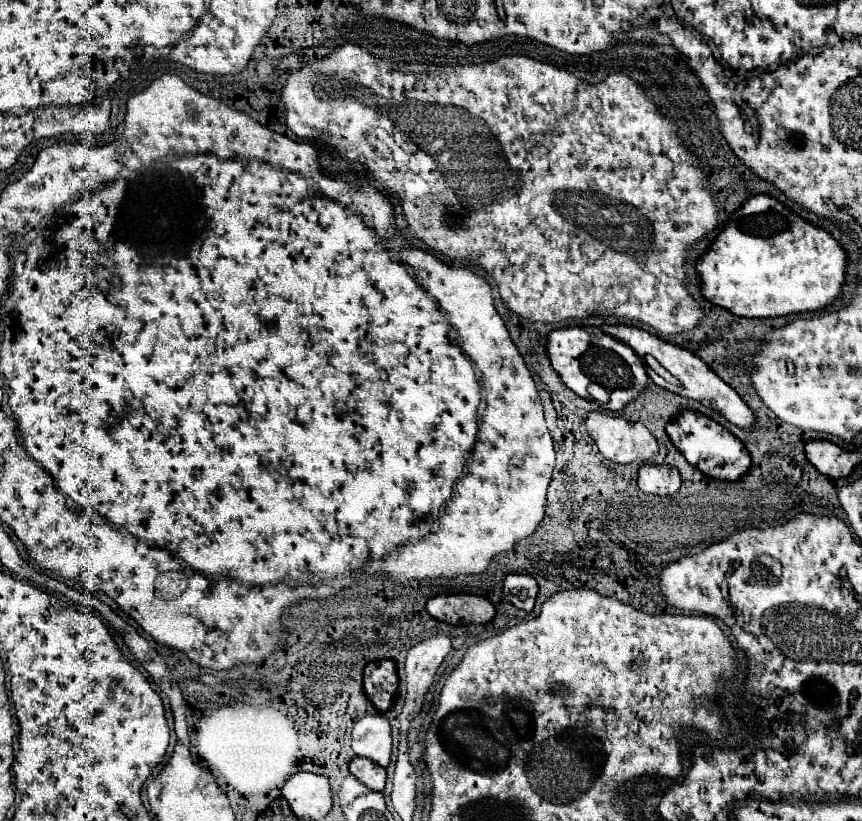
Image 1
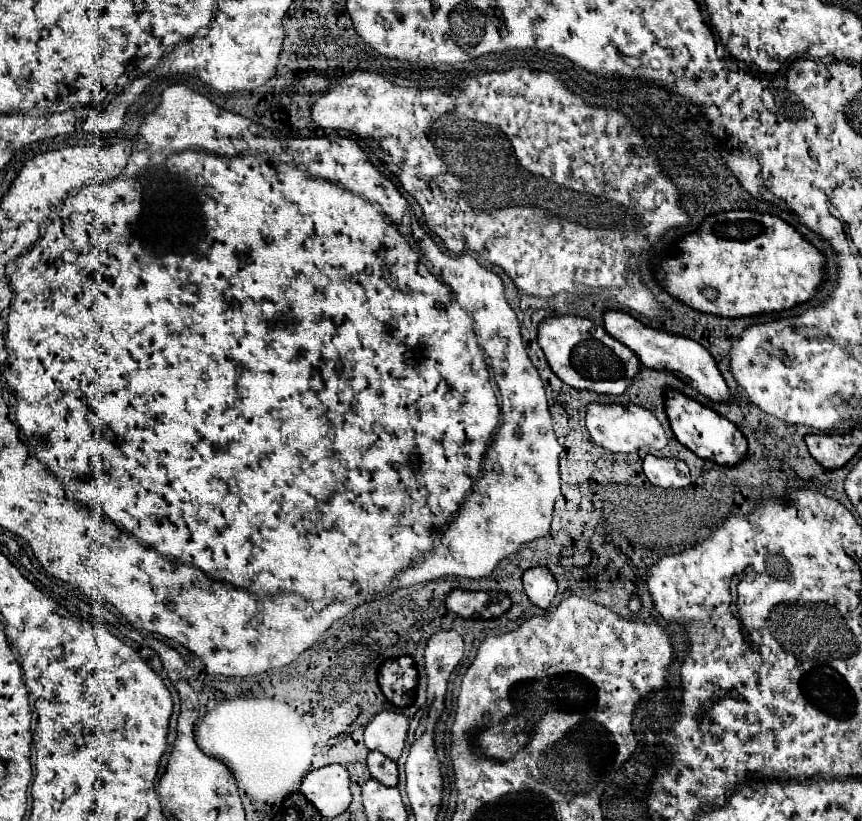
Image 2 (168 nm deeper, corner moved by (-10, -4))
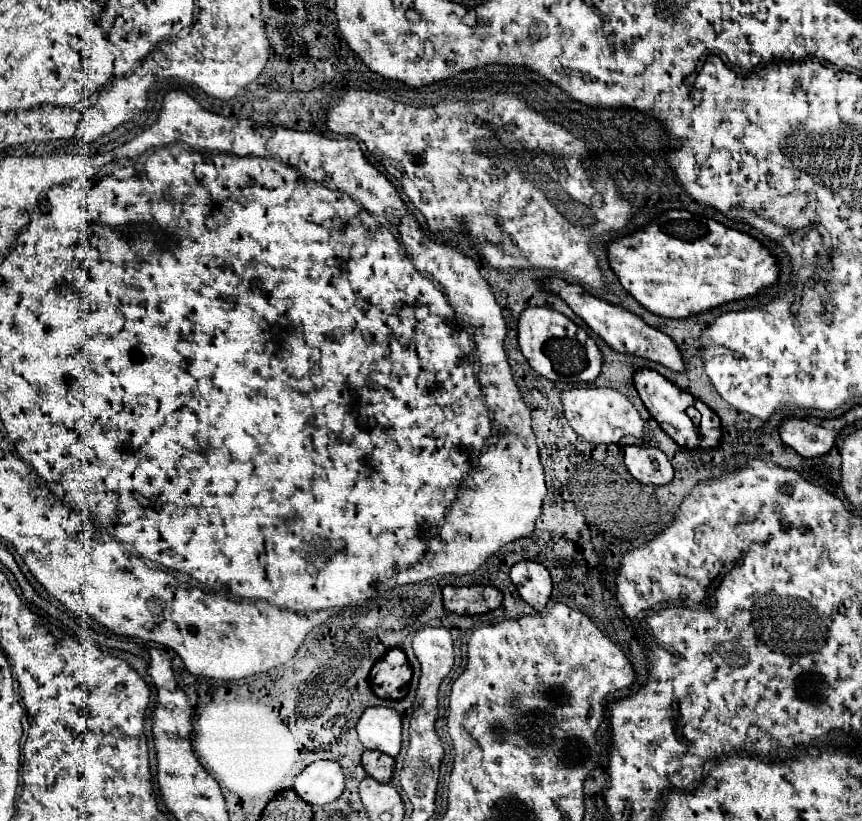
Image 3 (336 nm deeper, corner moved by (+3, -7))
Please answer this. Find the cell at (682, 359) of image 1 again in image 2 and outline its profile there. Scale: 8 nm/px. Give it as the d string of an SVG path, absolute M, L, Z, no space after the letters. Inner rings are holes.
M605 311L603 321L605 321L607 333L613 335L623 345L627 345L633 353L637 353L637 357L643 365L657 369L657 371L667 371L667 373L673 371L683 381L687 381L693 389L697 389L699 393L707 395L713 401L727 401L729 399L729 389L727 389L725 379L721 377L719 369L717 369L715 359L697 341L693 341L685 335L677 335L677 333L649 327L625 311Z

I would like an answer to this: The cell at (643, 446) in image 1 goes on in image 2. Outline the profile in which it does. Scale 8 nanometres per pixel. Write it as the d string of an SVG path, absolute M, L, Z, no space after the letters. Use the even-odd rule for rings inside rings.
M589 403L587 405L587 431L599 443L601 447L613 451L613 453L631 453L641 447L651 447L651 449L663 449L667 445L665 431L657 417L641 407L641 405L619 405L619 403Z

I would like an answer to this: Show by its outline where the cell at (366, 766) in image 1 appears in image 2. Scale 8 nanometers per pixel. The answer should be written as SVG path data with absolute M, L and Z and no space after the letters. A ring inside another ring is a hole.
M371 751L367 757L367 765L369 765L373 779L377 779L379 783L383 783L387 787L397 785L397 763L393 759L389 761L379 751Z

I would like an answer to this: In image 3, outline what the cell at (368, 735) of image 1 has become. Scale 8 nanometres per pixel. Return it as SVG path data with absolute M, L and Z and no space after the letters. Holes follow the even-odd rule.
M386 706L366 708L358 720L356 730L364 748L398 756L402 742L402 720L396 710Z

